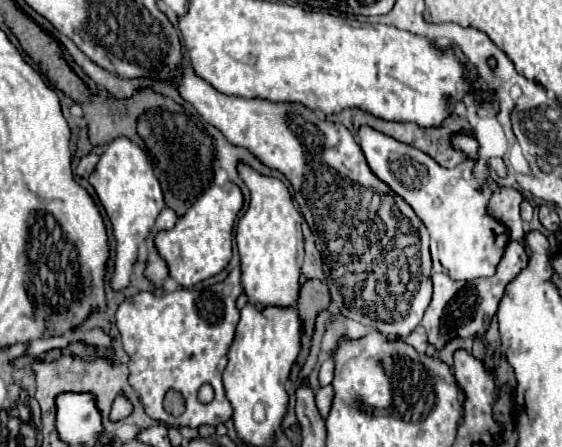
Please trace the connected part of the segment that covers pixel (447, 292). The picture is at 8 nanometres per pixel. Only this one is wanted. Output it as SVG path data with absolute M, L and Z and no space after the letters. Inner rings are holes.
M510 242L504 250L504 256L500 260L500 266L496 268L496 274L490 278L476 278L472 282L456 282L447 273L432 273L433 285L432 302L422 318L422 326L428 332L428 342L440 350L450 338L454 336L482 336L490 324L490 318L498 310L498 302L504 294L506 284L526 266L528 254L520 242Z

